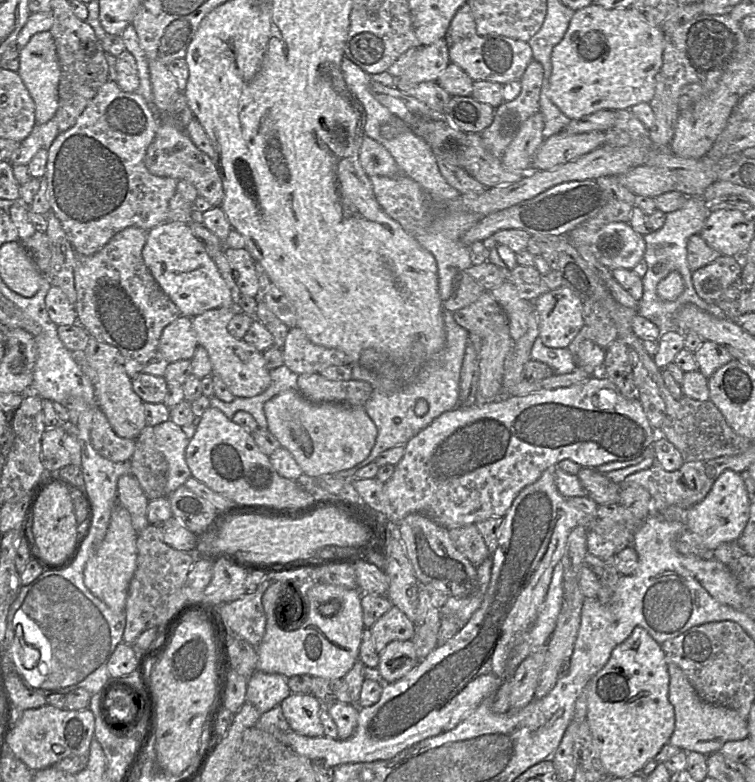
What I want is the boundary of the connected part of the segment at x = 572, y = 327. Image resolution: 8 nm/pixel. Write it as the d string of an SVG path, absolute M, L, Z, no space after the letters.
M558 288L535 301L538 337L549 348L567 348L581 330L583 304L568 289Z

